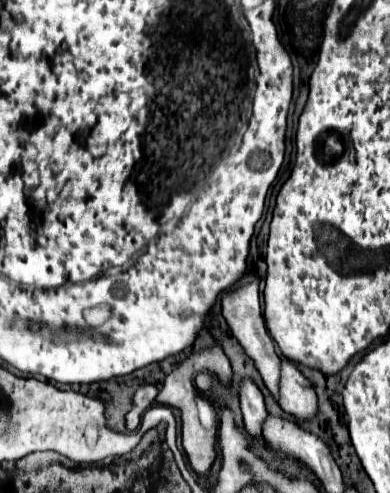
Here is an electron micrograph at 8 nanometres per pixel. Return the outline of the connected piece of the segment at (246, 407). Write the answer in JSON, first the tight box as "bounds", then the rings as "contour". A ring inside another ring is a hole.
{"bounds":[240,380,268,440],"contour":[[[244,380],[240,386],[240,406],[244,414],[244,428],[252,440],[262,440],[262,424],[268,416],[264,398],[252,380]]]}

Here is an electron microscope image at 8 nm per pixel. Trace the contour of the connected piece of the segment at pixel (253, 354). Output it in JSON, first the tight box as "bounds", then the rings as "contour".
{"bounds":[222,282,282,400],"contour":[[[250,282],[246,286],[240,286],[234,292],[228,292],[222,296],[222,312],[224,318],[232,330],[232,334],[238,338],[238,342],[242,344],[242,348],[246,350],[246,354],[256,362],[258,372],[262,374],[262,380],[266,384],[266,388],[270,390],[270,394],[274,396],[274,400],[278,400],[278,390],[280,390],[280,364],[282,358],[280,354],[276,354],[276,344],[266,328],[264,322],[264,312],[260,306],[260,298],[258,298],[258,282]]]}

